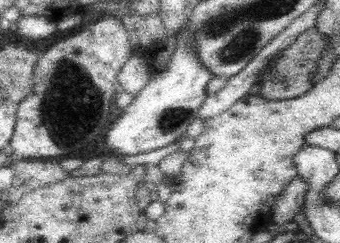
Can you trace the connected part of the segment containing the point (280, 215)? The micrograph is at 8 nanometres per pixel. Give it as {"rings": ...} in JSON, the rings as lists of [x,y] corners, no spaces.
{"rings":[[[296,177],[291,180],[285,187],[285,190],[276,198],[273,205],[270,218],[275,224],[285,224],[285,222],[293,222],[293,218],[297,216],[297,212],[301,210],[304,203],[307,183]]]}

